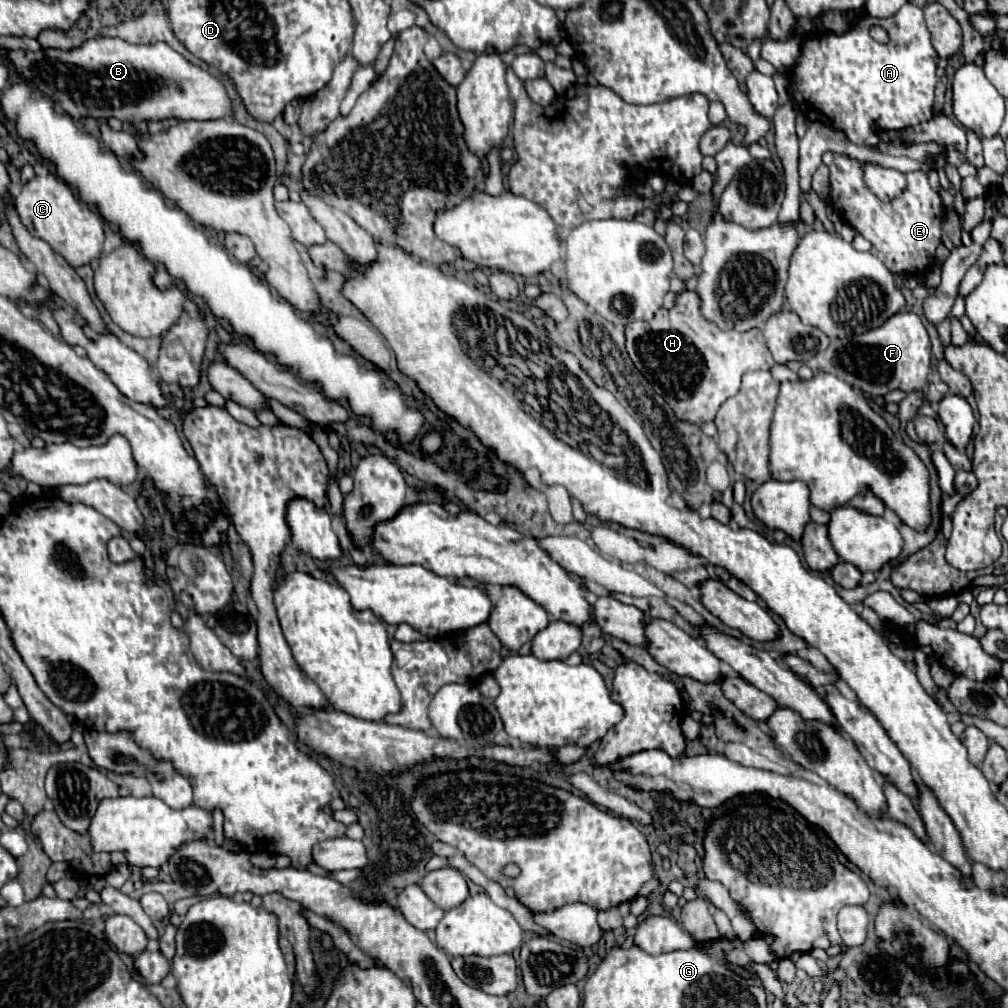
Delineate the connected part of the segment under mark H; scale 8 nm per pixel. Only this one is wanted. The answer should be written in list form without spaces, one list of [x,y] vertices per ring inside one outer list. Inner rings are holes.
[[[684,291],[672,309],[660,309],[652,321],[634,321],[626,325],[626,351],[636,369],[648,379],[654,391],[672,407],[674,415],[690,423],[712,421],[718,407],[740,389],[740,379],[748,371],[770,369],[774,365],[772,353],[764,343],[764,335],[758,329],[746,333],[722,331],[714,323],[700,315],[700,297],[694,291]]]

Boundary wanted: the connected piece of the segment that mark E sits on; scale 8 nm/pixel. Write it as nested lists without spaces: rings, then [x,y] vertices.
[[[834,157],[830,165],[830,201],[840,217],[844,217],[856,231],[872,243],[872,253],[896,275],[922,275],[934,263],[934,251],[942,239],[944,207],[940,195],[930,187],[924,171],[908,173],[906,191],[890,203],[876,199],[864,185],[862,163],[850,157]]]

